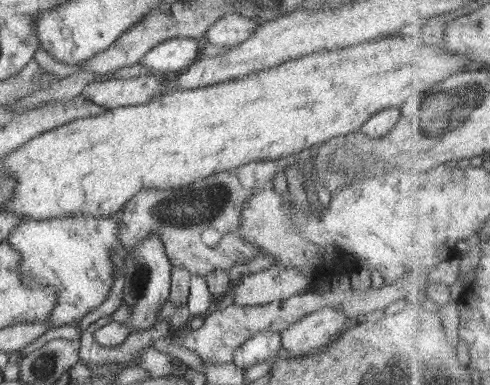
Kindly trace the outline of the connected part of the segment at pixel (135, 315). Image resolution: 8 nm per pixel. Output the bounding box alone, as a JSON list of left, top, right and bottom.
[120,233,173,333]

